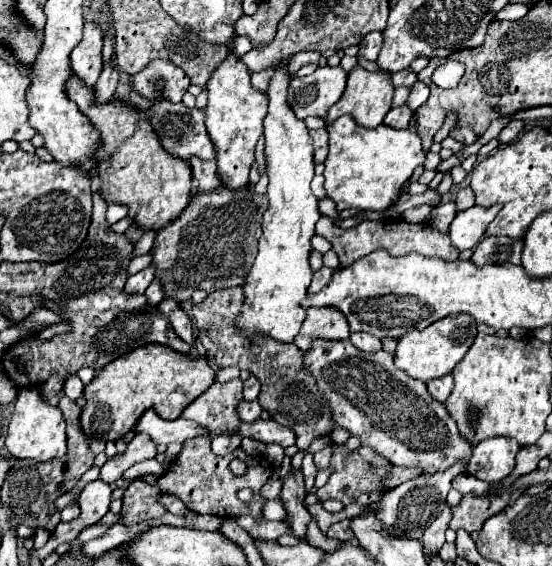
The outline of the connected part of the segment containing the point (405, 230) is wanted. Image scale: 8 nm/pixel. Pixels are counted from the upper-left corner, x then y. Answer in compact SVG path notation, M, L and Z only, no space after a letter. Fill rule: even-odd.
M322 216L320 222L316 224L316 234L324 236L332 244L332 250L338 254L340 264L344 268L354 264L358 258L362 258L362 256L366 256L366 254L370 254L374 250L386 250L392 256L406 256L410 252L416 252L416 254L422 254L426 258L438 256L442 260L446 260L446 262L454 262L458 258L458 254L460 254L450 244L448 234L440 234L428 222L424 222L424 224L410 224L406 220L394 220L394 222L392 220L382 220L382 222L364 220L364 222L356 224L350 230L342 230L342 228L336 228L328 216Z

